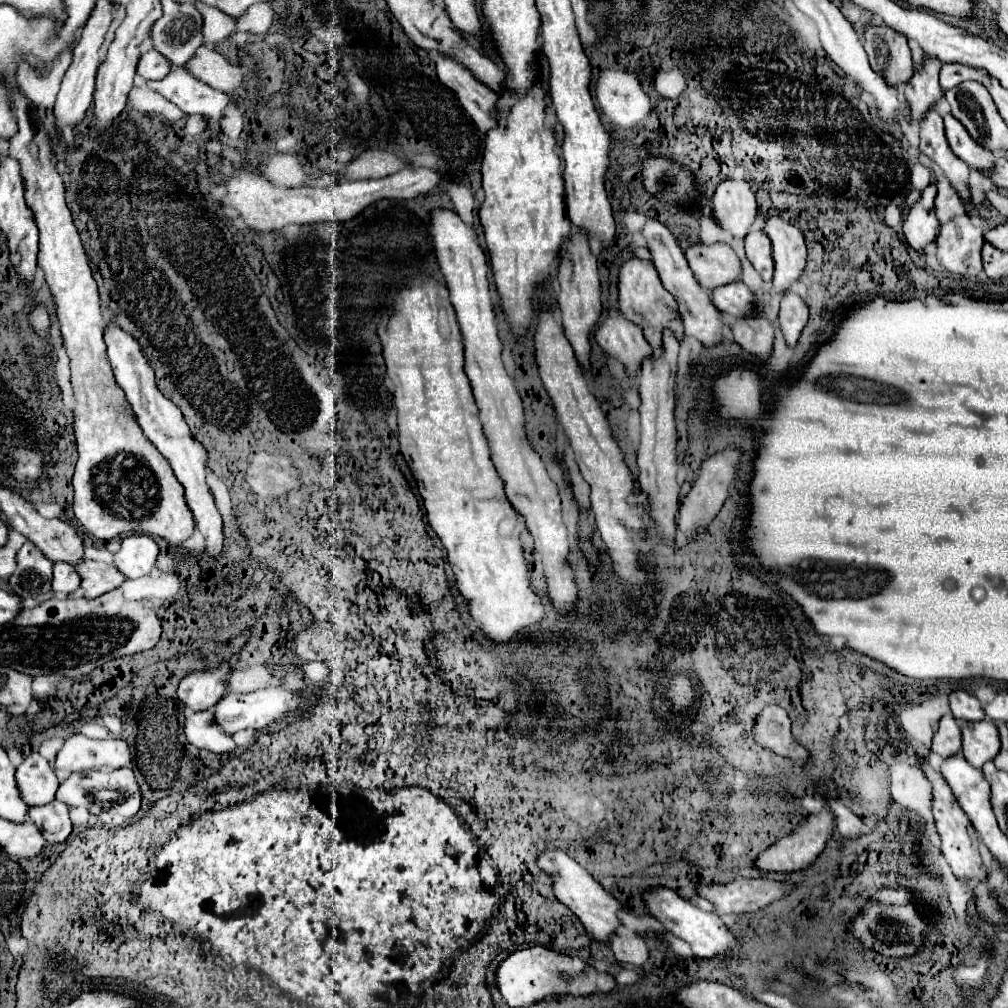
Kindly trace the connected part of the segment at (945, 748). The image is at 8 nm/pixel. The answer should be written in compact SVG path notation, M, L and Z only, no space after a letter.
M948 712L946 716L942 716L940 726L932 738L932 752L940 754L942 758L948 758L956 752L960 752L960 728L956 724L956 718Z

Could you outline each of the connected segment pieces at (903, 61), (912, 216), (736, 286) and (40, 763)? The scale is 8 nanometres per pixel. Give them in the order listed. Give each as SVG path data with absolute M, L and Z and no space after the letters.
M870 26L864 34L864 50L876 74L884 76L890 86L908 82L914 74L908 40L888 26Z
M930 184L920 202L910 210L904 222L904 236L910 248L914 248L918 254L926 254L926 248L936 242L940 232L940 222L934 212L934 198L936 198L936 186Z
M734 282L716 288L712 300L718 310L734 318L750 318L756 312L756 298L744 282Z
M32 752L16 770L18 788L28 806L44 806L54 800L60 786L52 766L38 754Z

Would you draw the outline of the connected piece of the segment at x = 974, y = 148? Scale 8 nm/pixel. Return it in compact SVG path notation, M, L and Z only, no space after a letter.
M952 114L944 116L944 126L946 126L946 138L950 144L950 150L960 160L964 160L972 172L978 172L978 174L994 172L996 156L990 150L984 150L978 142L972 142L966 128Z

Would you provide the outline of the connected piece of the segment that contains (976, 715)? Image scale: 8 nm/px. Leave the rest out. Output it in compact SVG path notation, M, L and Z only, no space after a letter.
M956 690L950 694L950 710L960 720L982 720L984 718L984 710L980 702L964 690Z

